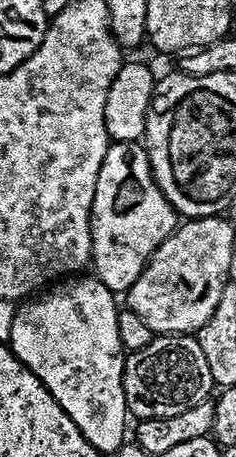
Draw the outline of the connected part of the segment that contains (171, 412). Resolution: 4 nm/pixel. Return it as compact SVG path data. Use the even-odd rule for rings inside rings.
M157 334L143 350L135 350L125 357L123 378L123 394L125 407L130 417L137 416L138 421L151 418L175 418L175 414L183 414L191 406L199 406L210 399L209 391L215 385L211 378L211 370L207 366L207 357L199 347L196 335L193 334Z

